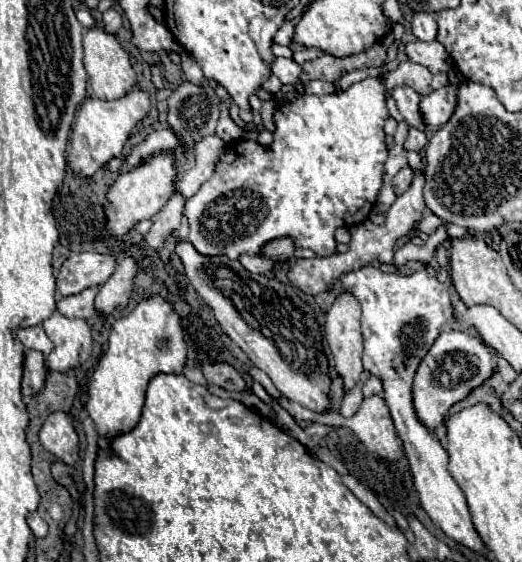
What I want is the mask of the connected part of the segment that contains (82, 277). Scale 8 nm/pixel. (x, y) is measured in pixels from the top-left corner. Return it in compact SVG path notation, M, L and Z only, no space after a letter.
M91 251L73 255L61 265L57 287L63 295L75 295L87 287L99 287L111 277L115 265L117 265L115 257L107 253L103 255Z

